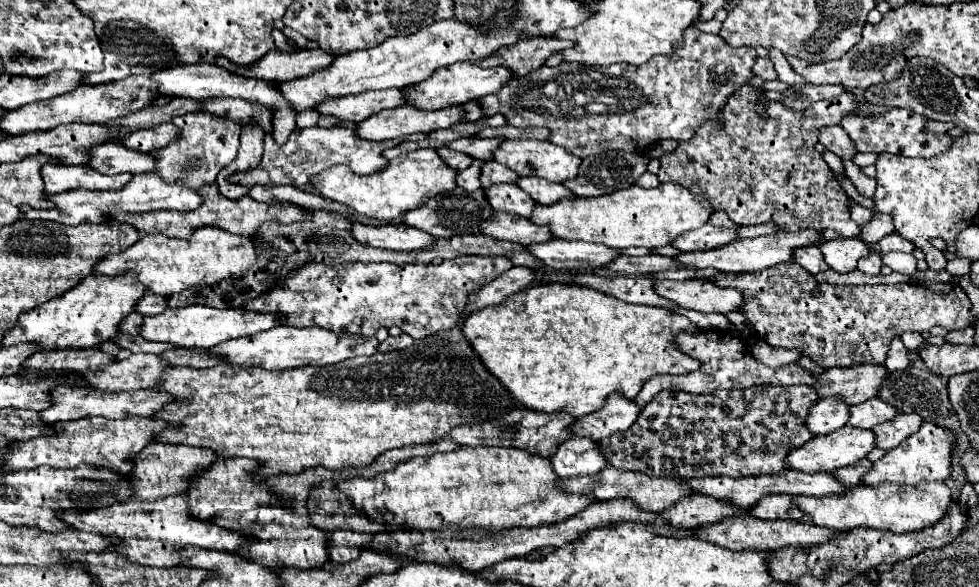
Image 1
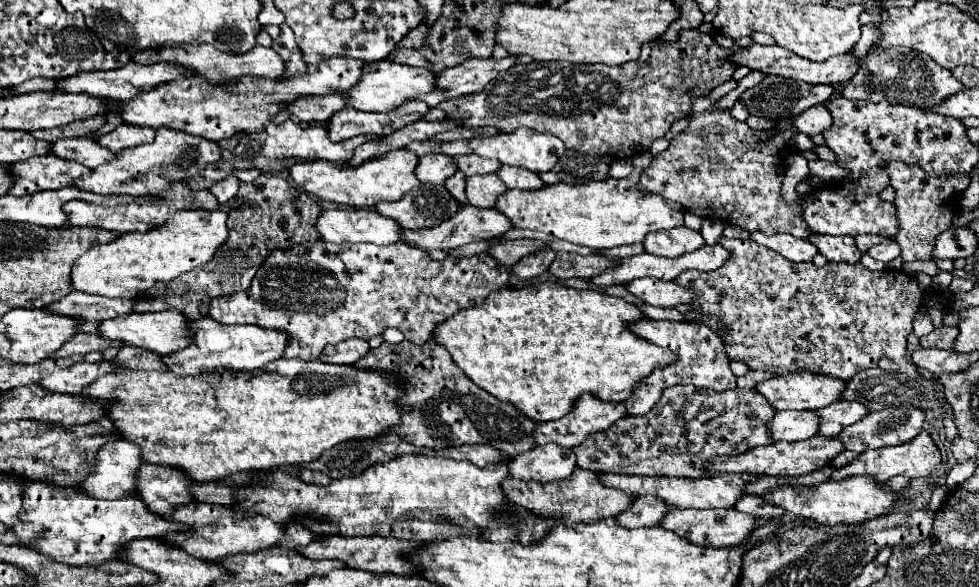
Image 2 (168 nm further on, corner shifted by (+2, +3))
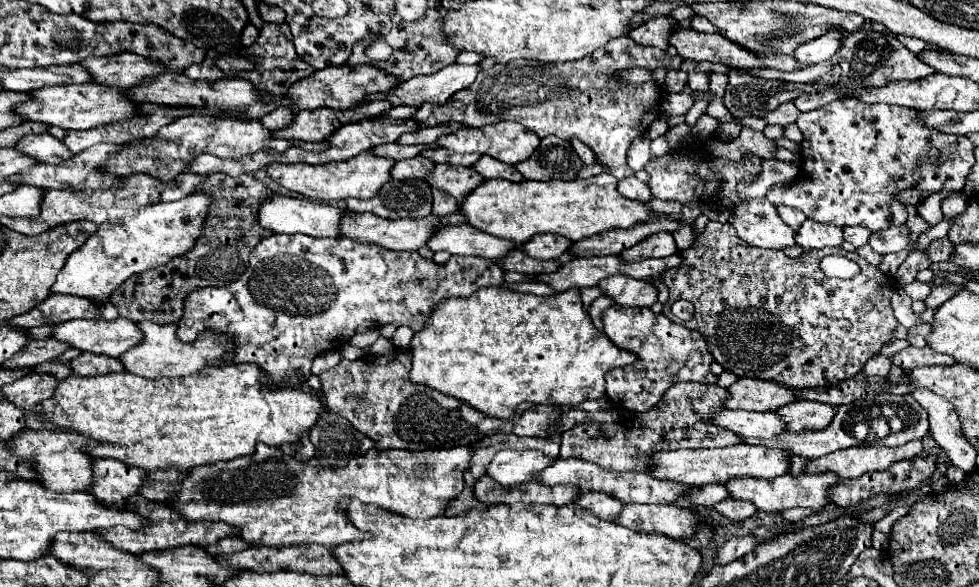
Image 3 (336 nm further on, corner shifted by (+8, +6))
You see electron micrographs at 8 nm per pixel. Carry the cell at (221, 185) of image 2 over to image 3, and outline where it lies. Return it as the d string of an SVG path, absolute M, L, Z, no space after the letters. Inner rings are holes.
M200 192L176 202L148 204L128 222L98 226L88 242L68 256L68 262L58 272L52 290L90 298L100 306L104 320L114 320L114 304L110 300L112 292L130 276L160 268L168 264L168 260L190 252L192 244L196 244L204 232L204 220L208 218L208 208L212 204L212 196L204 196Z

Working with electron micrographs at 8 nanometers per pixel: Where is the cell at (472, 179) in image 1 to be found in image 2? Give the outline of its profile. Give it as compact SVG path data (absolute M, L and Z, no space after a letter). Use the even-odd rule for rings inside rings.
M458 171L454 177L450 177L450 179L446 179L446 189L448 189L448 193L450 195L454 195L454 199L458 201L458 203L466 203L466 193L464 193L464 175Z

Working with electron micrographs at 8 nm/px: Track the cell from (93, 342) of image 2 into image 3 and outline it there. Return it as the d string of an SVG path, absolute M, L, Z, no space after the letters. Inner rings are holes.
M44 338L44 340L32 340L24 350L20 350L16 356L6 360L4 368L34 368L42 362L50 362L64 354L68 350L68 344L60 344L60 340Z

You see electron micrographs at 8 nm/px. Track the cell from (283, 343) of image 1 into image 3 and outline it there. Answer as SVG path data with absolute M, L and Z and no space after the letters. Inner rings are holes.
M140 322L138 324L144 332L144 342L130 348L120 356L126 370L144 378L184 378L190 374L196 374L204 368L222 368L220 356L224 352L232 352L232 344L228 344L226 336L220 336L220 332L204 332L200 340L194 340L194 344L186 344L182 340L176 340L176 324L152 324L152 322Z

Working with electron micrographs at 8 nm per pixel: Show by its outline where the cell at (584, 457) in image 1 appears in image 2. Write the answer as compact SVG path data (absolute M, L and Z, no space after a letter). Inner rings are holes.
M552 443L546 447L534 447L526 453L520 453L510 459L508 471L514 479L526 479L526 481L562 481L570 477L570 471L574 471L576 459L572 449L568 447L554 447Z

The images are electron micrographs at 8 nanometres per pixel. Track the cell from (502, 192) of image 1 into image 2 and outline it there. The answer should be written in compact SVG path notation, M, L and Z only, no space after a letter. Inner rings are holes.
M494 173L466 177L466 197L474 207L494 207L496 197L506 191L506 185Z

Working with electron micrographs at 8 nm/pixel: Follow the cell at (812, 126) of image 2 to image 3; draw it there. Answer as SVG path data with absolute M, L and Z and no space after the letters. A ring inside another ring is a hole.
M786 102L786 104L782 104L780 108L776 108L774 112L768 112L768 114L764 116L764 120L766 120L768 124L788 126L788 124L796 124L798 116L800 116L800 110L794 106L794 102Z

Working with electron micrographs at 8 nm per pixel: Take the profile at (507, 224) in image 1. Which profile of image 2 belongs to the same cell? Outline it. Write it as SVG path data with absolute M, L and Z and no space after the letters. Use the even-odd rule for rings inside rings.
M464 205L460 211L456 211L452 217L448 217L446 221L442 221L436 227L428 227L428 229L420 229L420 231L412 231L412 229L402 229L402 243L422 249L422 251L432 251L432 249L454 249L466 243L474 243L474 241L484 241L484 239L492 239L492 237L500 237L510 229L510 221L496 209L478 209L472 205Z

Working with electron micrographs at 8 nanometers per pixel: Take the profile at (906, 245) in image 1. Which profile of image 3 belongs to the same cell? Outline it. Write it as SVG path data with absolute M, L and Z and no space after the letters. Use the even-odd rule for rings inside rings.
M856 226L856 228L844 228L844 236L846 236L844 240L850 242L850 244L854 244L856 248L868 244L870 234L872 234L872 232L868 232L866 228L860 228L860 226Z

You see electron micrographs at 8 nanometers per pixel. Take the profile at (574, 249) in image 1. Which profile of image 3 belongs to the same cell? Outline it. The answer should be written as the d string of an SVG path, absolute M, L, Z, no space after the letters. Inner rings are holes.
M460 224L460 226L442 228L432 240L428 240L428 248L434 252L446 250L450 254L466 254L466 256L502 260L504 256L508 256L508 252L516 250L516 242L500 240L468 224Z

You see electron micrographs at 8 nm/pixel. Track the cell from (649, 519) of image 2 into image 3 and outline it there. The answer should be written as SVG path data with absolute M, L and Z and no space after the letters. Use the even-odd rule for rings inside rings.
M582 492L578 496L578 504L590 510L600 520L608 520L608 522L614 522L624 508L622 500L616 500L614 496L604 496L604 492Z

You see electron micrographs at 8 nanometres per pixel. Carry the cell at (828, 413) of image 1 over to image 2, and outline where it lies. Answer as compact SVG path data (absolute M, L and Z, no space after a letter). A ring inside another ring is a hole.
M776 411L768 421L768 435L772 441L804 441L818 431L818 419L812 411Z

